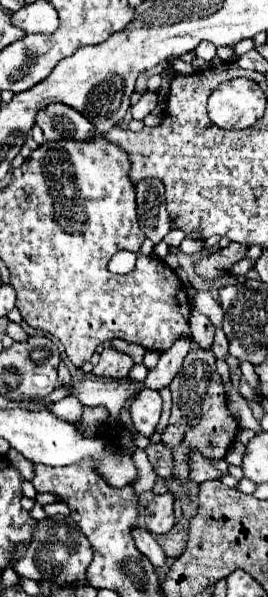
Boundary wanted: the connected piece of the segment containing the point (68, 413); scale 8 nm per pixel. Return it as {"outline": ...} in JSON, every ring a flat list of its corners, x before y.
{"outline":[[63,398,63,400,59,400,59,402,53,402,51,406,49,406,49,410,57,416,57,418,61,418,61,420,67,420,67,422,71,422,71,420,77,420,79,416,81,416,81,408,83,408,83,404,79,402,79,400,75,400,75,398]]}

